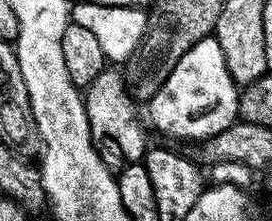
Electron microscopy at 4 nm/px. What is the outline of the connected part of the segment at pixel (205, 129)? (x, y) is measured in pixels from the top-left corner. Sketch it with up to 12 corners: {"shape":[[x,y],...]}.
{"shape":[[205,36],[148,101],[165,136],[202,142],[239,120],[239,86]]}

